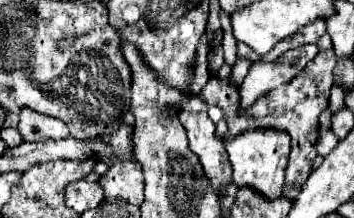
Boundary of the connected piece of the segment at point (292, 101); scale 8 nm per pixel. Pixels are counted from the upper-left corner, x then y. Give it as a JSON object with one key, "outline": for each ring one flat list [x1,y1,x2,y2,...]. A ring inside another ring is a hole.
{"outline":[[334,50,318,52,314,62,298,74,292,82,270,90,262,98,258,98,250,108,240,108,240,96,238,96,238,86,232,84,230,78,218,78,212,76,210,82,202,88,200,98,206,104,216,104,224,110,224,120,228,122,228,130,222,136,222,140,236,138,242,132,248,130,258,130,258,128,272,128,286,132,290,136,290,160,286,166,286,184,288,186,302,186,306,178,310,176,312,162,316,158,316,138,318,138,318,116,322,110,328,108,328,98,330,98,330,88,332,88,332,70,336,66,336,54]]}

